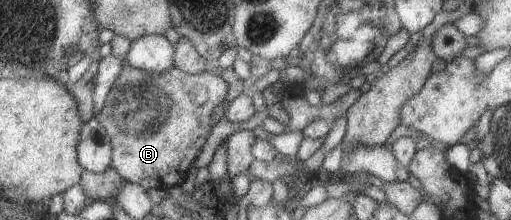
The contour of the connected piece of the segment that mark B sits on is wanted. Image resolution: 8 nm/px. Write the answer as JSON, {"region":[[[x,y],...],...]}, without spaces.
{"region":[[[117,35],[109,43],[112,49],[111,54],[121,57],[124,67],[115,86],[108,94],[103,110],[96,117],[112,138],[114,149],[111,167],[117,169],[127,181],[139,183],[143,188],[167,190],[187,180],[187,174],[193,168],[195,158],[201,154],[201,148],[213,130],[215,108],[219,104],[224,104],[223,100],[228,99],[229,84],[220,75],[211,72],[191,74],[175,66],[164,73],[150,73],[138,69],[128,59],[132,42],[133,40],[129,37]]]}

